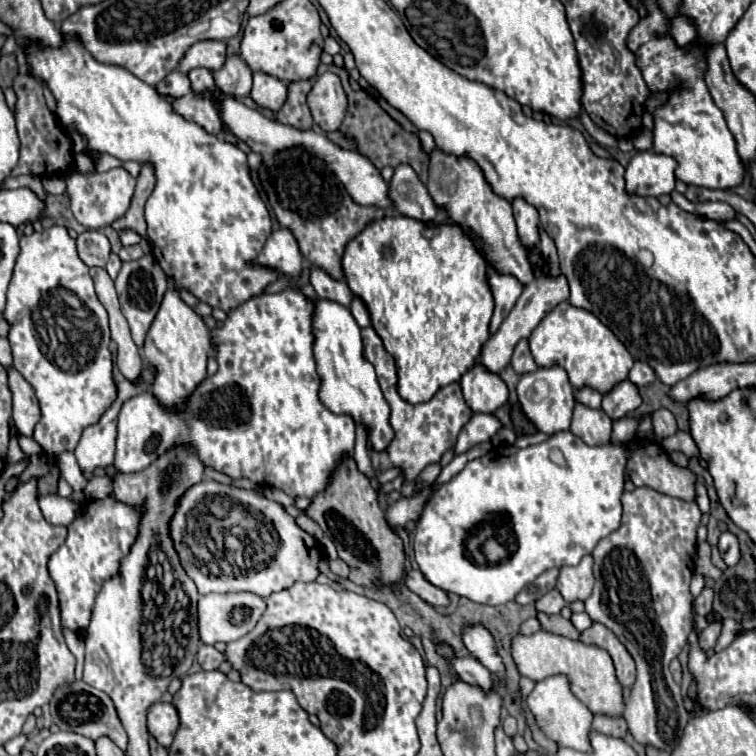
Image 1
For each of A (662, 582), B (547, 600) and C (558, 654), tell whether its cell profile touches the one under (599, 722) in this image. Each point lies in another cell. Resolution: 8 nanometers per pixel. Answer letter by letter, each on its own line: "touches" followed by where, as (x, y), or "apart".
A: touches (626, 724)
B: apart
C: touches (607, 714)

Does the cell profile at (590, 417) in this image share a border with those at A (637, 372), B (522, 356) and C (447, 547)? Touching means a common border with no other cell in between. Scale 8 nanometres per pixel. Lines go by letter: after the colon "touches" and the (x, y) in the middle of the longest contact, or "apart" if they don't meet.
A: apart
B: apart
C: touches (586, 441)

